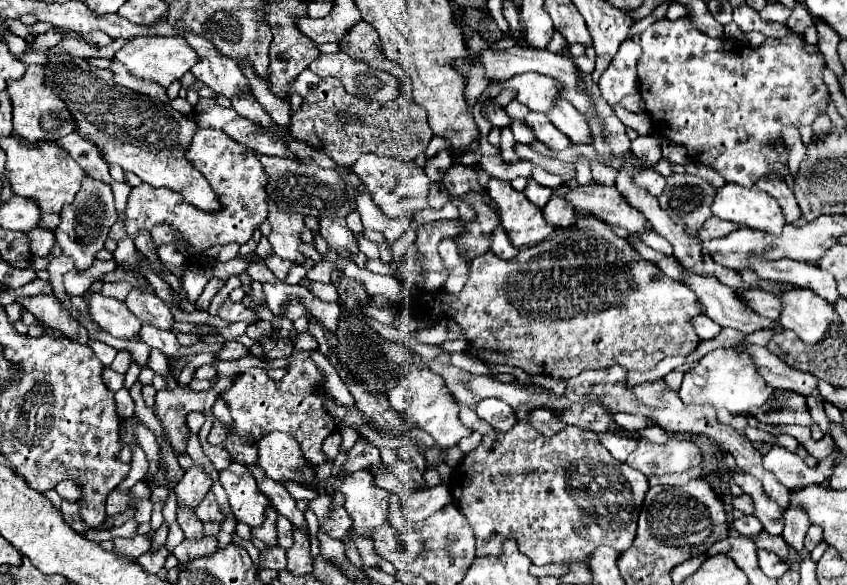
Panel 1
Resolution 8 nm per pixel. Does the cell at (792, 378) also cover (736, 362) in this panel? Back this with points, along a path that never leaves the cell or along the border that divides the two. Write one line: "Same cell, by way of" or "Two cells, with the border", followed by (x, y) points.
Two cells, with the border (731, 348), (735, 352), (747, 353), (747, 356), (754, 360), (757, 372), (777, 392)

